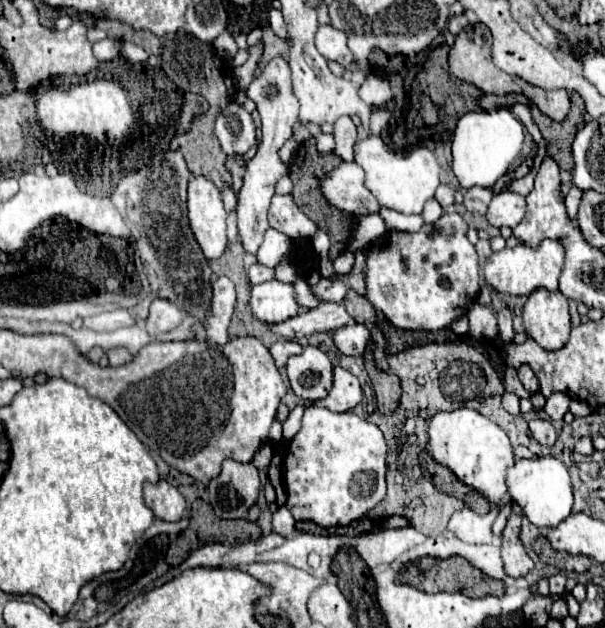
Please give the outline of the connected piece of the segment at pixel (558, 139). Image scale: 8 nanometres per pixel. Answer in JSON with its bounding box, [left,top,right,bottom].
[530,93,584,171]

